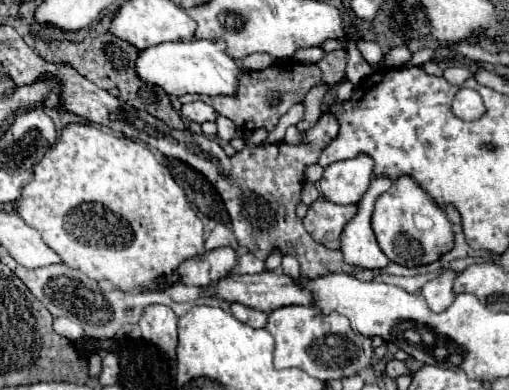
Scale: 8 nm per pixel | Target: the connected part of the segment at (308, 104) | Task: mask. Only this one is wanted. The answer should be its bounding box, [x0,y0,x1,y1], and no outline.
[297,85,327,131]

